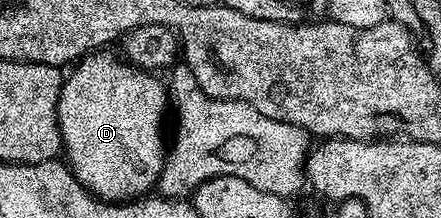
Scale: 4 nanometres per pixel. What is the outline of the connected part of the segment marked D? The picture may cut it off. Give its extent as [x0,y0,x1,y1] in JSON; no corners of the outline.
[58,50,168,202]

